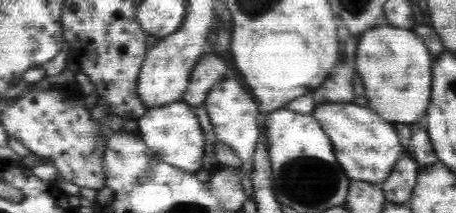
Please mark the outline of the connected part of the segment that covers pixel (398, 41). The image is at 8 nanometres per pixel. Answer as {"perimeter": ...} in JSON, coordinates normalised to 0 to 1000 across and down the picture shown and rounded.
{"perimeter":[[[844,108],[844,122],[809,131],[805,150],[796,150],[796,169],[787,169],[779,319],[800,394],[800,455],[809,469],[809,498],[844,563],[884,573],[884,582],[923,573],[945,479],[945,300],[950,300],[950,263],[932,225],[928,188],[893,136],[857,131],[857,117]]]}

